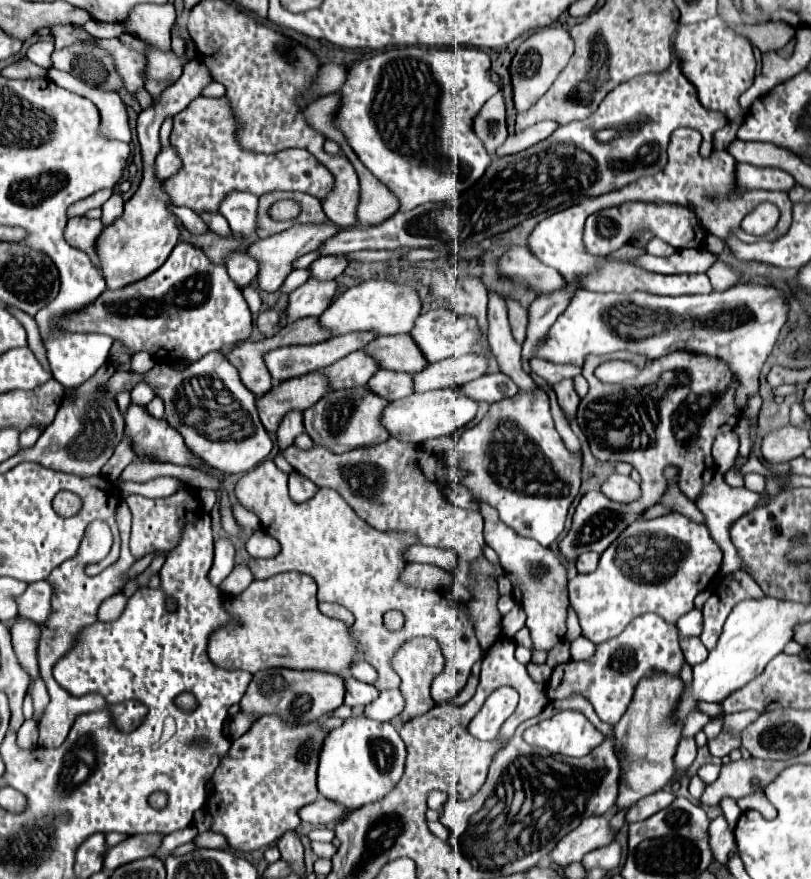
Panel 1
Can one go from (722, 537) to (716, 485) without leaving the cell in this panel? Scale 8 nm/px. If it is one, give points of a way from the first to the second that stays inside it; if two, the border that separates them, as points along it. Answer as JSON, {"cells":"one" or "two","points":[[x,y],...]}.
{"cells":"one","points":[[723,520]]}

